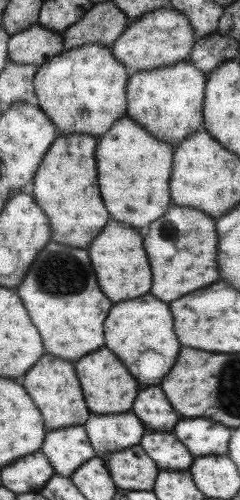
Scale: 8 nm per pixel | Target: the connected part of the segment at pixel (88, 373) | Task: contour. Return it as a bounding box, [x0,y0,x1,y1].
[73,346,140,415]

